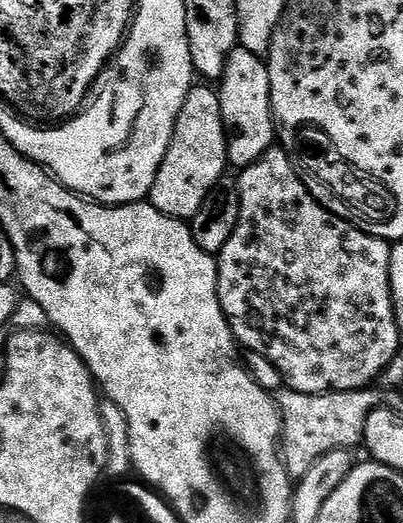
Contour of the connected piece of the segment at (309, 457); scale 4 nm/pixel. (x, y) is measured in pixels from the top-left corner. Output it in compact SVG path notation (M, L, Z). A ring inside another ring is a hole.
M288 389L276 392L277 407L281 410L279 455L294 480L300 481L319 457L332 451L353 449L364 440L367 417L383 403L380 393L373 390L331 391L324 395L304 395Z

